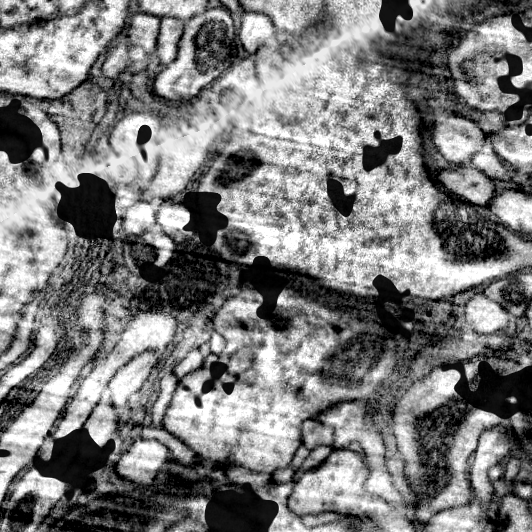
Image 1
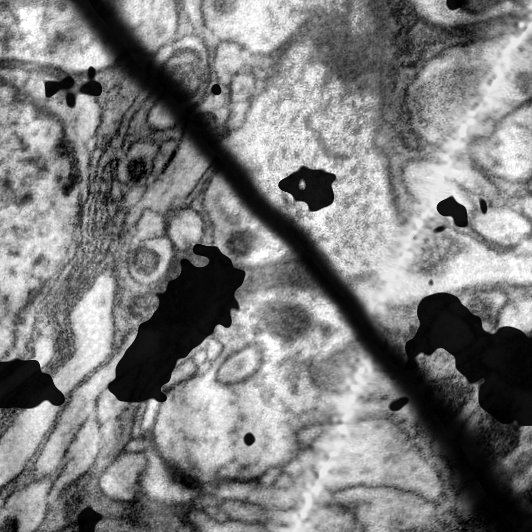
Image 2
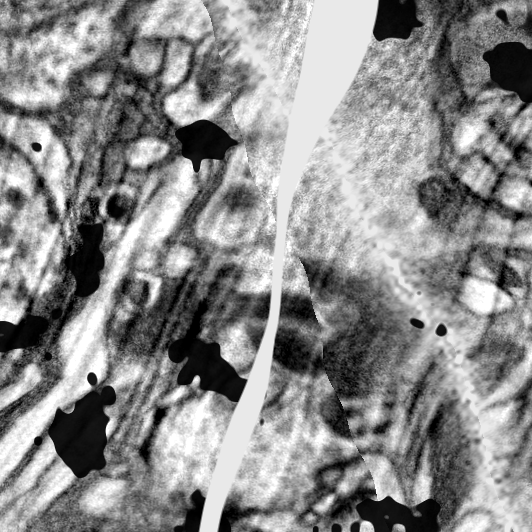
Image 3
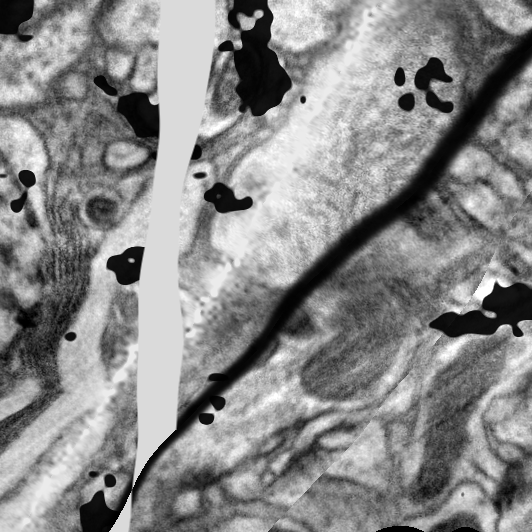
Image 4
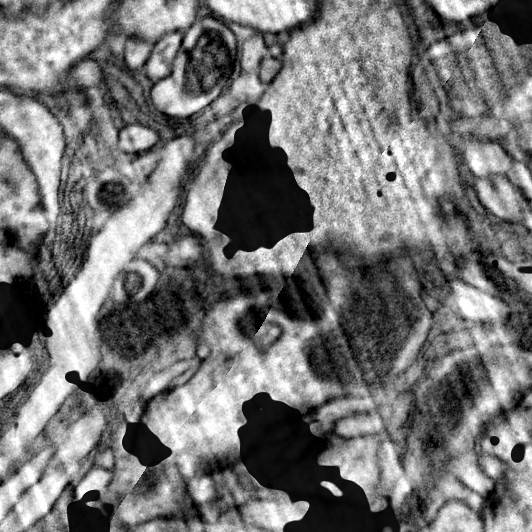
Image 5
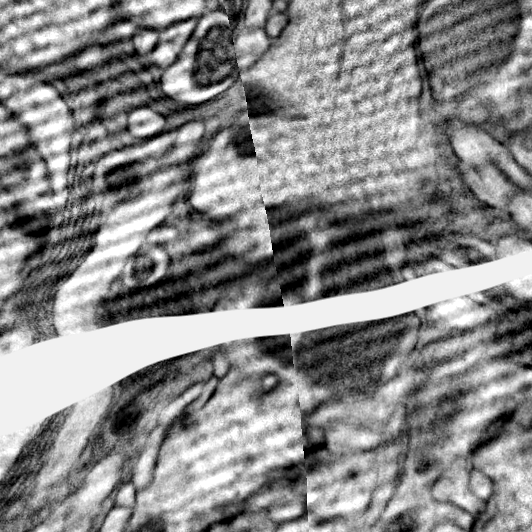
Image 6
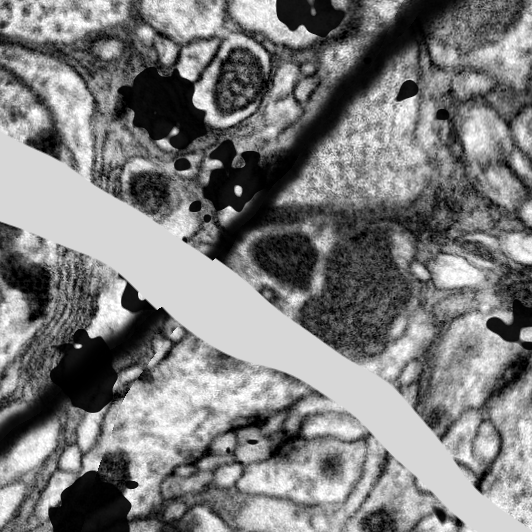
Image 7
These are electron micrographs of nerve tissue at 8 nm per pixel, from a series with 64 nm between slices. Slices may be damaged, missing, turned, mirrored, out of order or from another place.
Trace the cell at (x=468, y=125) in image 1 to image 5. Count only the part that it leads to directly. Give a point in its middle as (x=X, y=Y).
(x=486, y=159)

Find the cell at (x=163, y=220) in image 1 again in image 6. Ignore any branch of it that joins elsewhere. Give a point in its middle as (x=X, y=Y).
(x=203, y=235)

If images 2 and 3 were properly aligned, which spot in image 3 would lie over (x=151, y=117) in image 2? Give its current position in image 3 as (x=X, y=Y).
(x=123, y=159)

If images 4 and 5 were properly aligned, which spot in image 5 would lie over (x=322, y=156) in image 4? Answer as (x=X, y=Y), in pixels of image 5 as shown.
(x=299, y=148)

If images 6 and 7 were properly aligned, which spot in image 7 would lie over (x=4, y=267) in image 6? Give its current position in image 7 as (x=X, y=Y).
(x=7, y=325)

